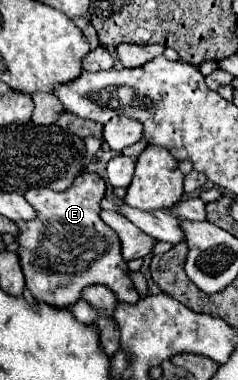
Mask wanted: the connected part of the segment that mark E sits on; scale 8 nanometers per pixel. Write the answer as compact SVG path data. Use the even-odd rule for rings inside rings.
M83 172L65 192L49 188L31 188L25 192L27 202L37 210L37 220L17 222L21 236L19 260L27 280L27 290L45 304L65 308L79 300L79 292L87 286L107 286L119 302L137 304L141 300L133 282L127 276L121 244L113 228L99 216L99 202L105 194L105 182L97 174ZM59 252L59 254L55 254Z

